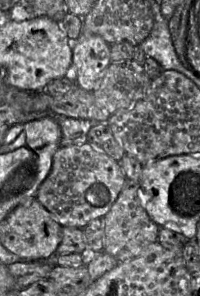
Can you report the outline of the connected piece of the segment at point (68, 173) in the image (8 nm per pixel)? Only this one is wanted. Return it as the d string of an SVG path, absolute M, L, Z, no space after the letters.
M89 143L59 147L50 173L39 186L36 199L62 227L84 229L90 221L103 218L108 213L126 181L119 162Z

